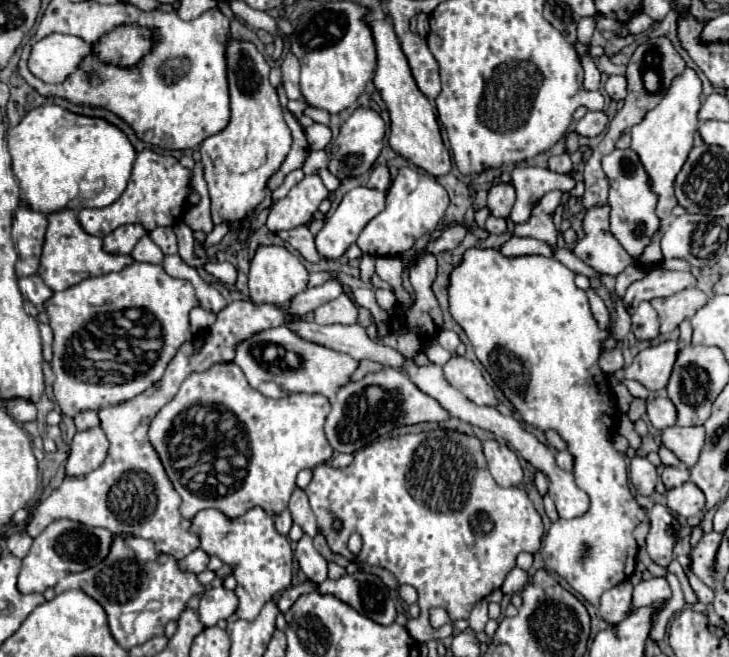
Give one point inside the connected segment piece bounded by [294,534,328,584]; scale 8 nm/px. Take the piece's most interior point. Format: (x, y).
(312, 563)

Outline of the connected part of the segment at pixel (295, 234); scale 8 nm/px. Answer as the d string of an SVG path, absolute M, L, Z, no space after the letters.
M296 228L296 230L290 230L290 232L278 232L278 236L288 242L294 250L298 250L308 262L318 262L320 260L320 254L316 250L316 244L314 244L314 236L310 234L308 228Z

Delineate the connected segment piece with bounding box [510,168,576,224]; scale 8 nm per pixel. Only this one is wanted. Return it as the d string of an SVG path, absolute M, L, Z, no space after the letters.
M514 168L512 184L516 188L516 206L512 208L510 220L514 224L526 222L532 210L532 204L540 200L546 192L552 190L570 190L576 180L568 174L556 174L548 168Z

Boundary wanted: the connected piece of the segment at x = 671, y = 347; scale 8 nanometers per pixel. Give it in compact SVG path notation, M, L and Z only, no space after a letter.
M672 340L644 348L634 358L634 362L628 368L624 368L624 376L638 380L648 390L662 390L668 384L678 348L678 342Z

